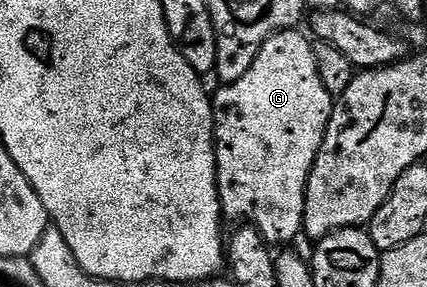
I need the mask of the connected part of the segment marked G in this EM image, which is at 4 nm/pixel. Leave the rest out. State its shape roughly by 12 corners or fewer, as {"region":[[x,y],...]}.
{"region":[[312,39],[261,44],[211,104],[223,217],[303,234],[331,119]]}

